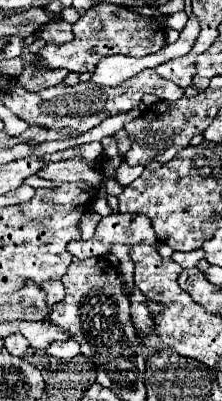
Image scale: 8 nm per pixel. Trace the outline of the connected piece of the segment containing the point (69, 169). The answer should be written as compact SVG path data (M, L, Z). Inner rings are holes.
M70 158L70 160L62 160L62 162L54 162L44 166L38 176L52 180L52 182L76 182L76 180L84 180L88 186L96 188L98 194L102 194L108 201L108 204L114 212L118 209L118 198L104 192L104 180L102 174L98 174L96 170L92 170L82 158Z

